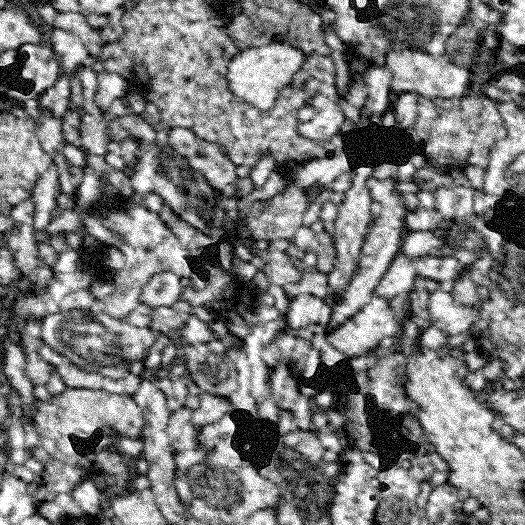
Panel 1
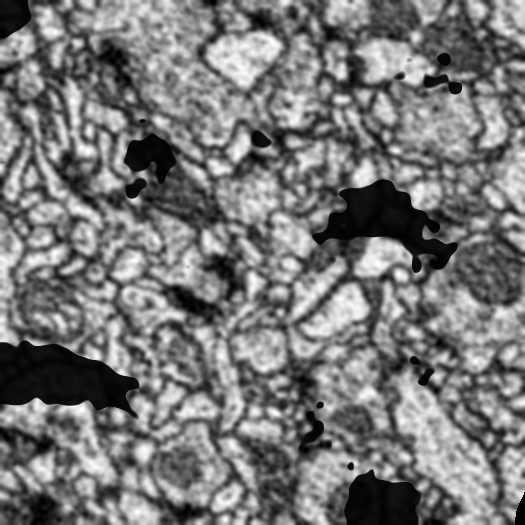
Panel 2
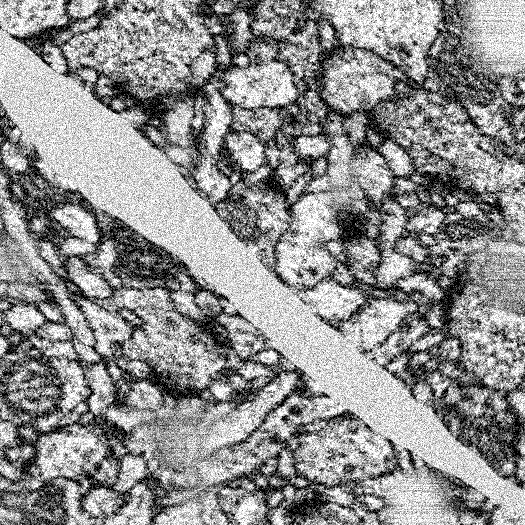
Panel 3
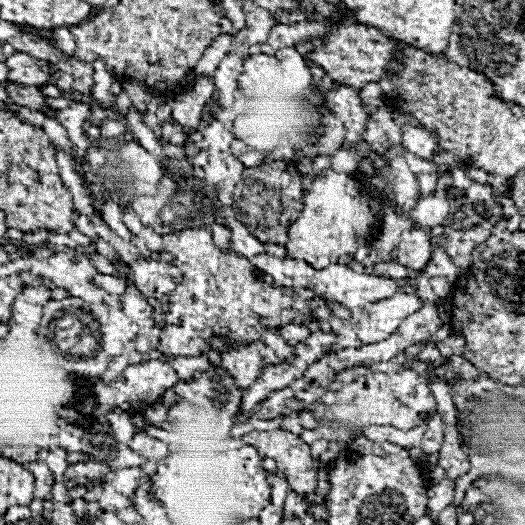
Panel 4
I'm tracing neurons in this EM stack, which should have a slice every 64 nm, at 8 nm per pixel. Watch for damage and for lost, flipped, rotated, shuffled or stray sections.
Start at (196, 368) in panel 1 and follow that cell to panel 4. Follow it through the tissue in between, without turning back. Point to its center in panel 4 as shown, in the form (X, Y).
(216, 400)

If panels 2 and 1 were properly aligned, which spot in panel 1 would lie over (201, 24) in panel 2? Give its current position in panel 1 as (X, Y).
(220, 43)

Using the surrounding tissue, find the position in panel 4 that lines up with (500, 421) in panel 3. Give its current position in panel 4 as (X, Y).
(515, 404)

